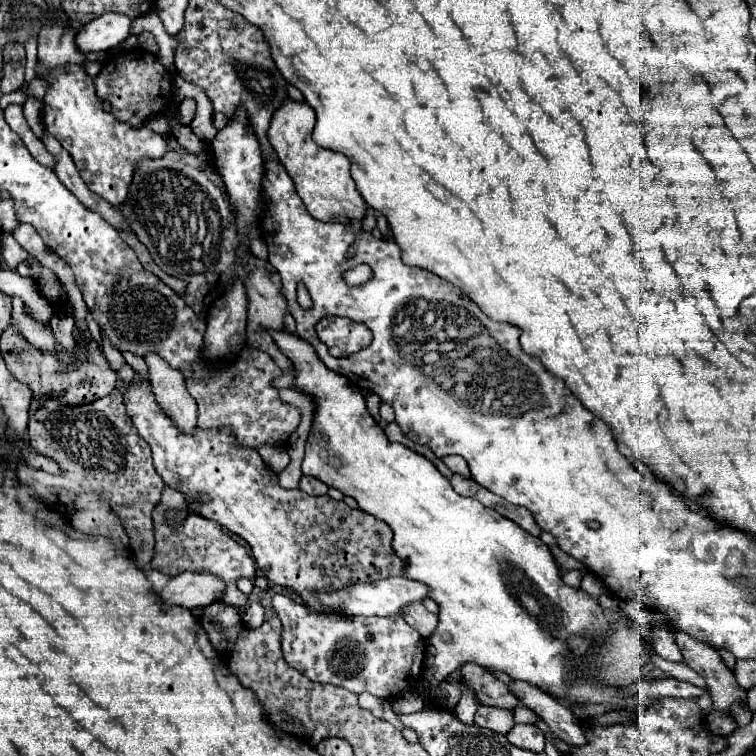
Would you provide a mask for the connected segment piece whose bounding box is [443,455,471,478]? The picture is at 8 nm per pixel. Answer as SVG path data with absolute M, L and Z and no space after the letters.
M452 455L443 458L443 462L452 470L452 472L462 475L465 478L471 478L467 462L459 455Z

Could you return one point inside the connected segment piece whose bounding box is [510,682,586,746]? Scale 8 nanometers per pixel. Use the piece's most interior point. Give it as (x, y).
(562, 722)

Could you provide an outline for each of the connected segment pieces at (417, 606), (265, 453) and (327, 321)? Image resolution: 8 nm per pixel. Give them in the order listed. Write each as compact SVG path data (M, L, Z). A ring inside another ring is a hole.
M414 602L412 606L406 606L404 612L402 612L404 620L416 628L424 638L432 636L436 626L438 626L438 616L436 614L430 614L422 602Z
M260 446L258 454L262 456L262 460L266 462L268 468L272 468L274 472L282 472L288 464L290 464L290 456L286 450L280 450L280 448L272 448L270 446Z
M324 316L316 324L316 332L318 338L328 346L330 354L336 358L350 356L372 342L372 332L364 324L352 322L348 318Z

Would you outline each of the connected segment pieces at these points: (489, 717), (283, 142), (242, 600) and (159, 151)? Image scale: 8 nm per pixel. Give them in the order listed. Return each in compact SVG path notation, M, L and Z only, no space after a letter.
M484 704L478 706L476 710L476 716L474 716L474 722L482 728L488 728L488 730L494 730L494 732L500 732L500 734L506 734L512 726L514 726L514 720L512 720L512 714L510 710L502 710L502 708L488 708Z
M286 100L284 106L276 110L268 128L268 138L278 154L278 160L294 180L296 192L312 218L344 224L352 224L352 220L364 220L368 206L350 176L350 160L344 154L320 148L312 140L312 112L314 110L306 102L294 100Z
M164 486L162 490L162 498L156 504L154 512L152 512L152 522L154 522L154 538L156 538L156 548L154 548L154 558L150 562L150 568L166 574L166 576L178 576L186 570L190 572L200 572L200 574L214 574L220 576L226 584L226 590L222 592L220 602L226 606L234 606L234 608L244 608L248 604L248 596L242 594L236 588L236 580L238 578L254 578L256 576L256 564L252 560L252 556L246 552L244 546L240 546L236 540L232 540L228 534L224 534L222 526L190 512L188 518L184 520L184 524L180 528L170 528L164 520L164 512L168 508L176 508L176 510L186 510L188 502L182 496L182 492L172 490L168 486Z
M78 64L54 70L38 68L38 76L44 76L50 82L42 110L44 128L70 152L86 186L112 206L120 206L128 196L136 166L144 158L162 158L168 152L168 140L148 126L130 128L104 112L102 102L96 98L92 78Z

